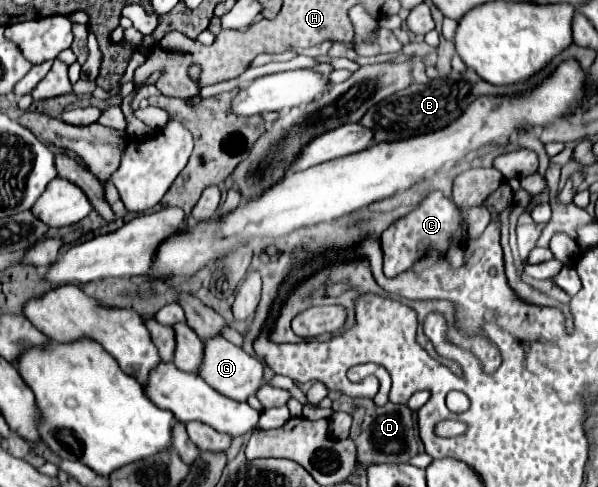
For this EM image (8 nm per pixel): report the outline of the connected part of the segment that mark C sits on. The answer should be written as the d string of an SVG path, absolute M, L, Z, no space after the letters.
M430 191L416 209L394 221L380 237L384 249L384 275L396 277L398 273L412 267L412 263L422 257L430 247L446 249L454 237L454 203L446 199L440 191Z

